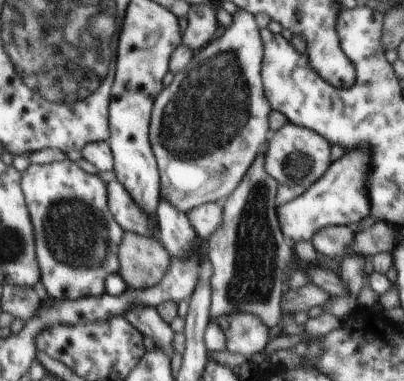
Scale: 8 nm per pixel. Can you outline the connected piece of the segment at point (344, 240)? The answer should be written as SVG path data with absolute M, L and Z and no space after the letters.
M326 226L312 236L311 242L316 251L328 257L344 257L351 253L354 234L350 226Z

